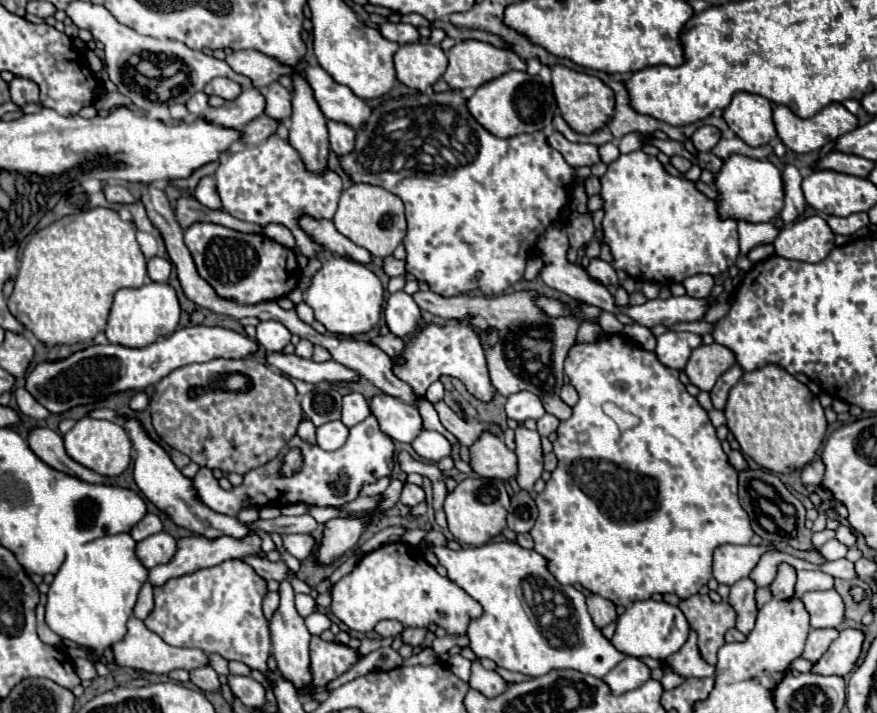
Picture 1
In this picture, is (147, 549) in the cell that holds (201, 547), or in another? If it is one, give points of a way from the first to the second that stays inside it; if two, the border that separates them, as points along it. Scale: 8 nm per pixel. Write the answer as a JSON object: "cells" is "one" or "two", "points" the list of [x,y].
{"cells":"two","points":[[149,569],[155,568],[156,566],[162,564],[167,564],[167,561],[170,561],[171,557],[175,556],[175,553],[178,552],[177,539]]}

